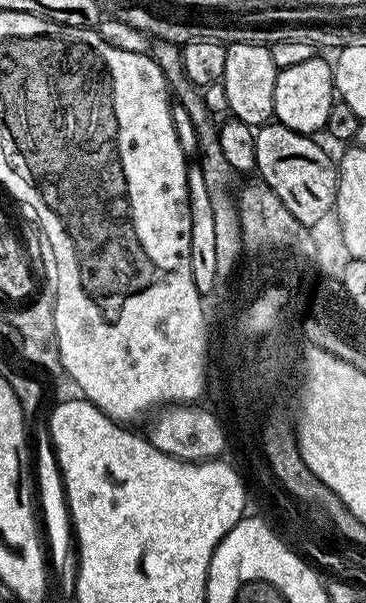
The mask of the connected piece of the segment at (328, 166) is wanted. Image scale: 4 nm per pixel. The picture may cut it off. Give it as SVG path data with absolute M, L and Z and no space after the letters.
M276 122L262 124L256 129L253 137L253 149L257 159L256 175L261 175L258 177L273 190L274 194L283 202L285 209L300 224L314 226L313 224L319 223L328 212L330 215L334 211L337 203L337 166L319 150L318 146L315 146L309 134L296 132Z

